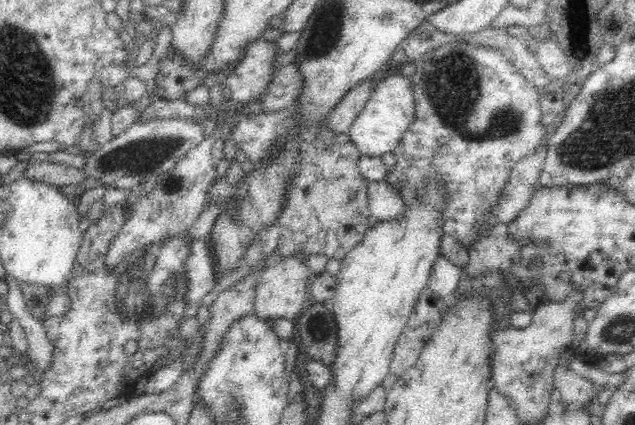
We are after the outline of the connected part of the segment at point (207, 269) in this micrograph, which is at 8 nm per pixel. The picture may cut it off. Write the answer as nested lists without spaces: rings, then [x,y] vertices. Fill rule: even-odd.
[[[206,237],[191,243],[183,270],[186,290],[181,296],[182,302],[187,305],[195,304],[217,284],[214,255]]]

